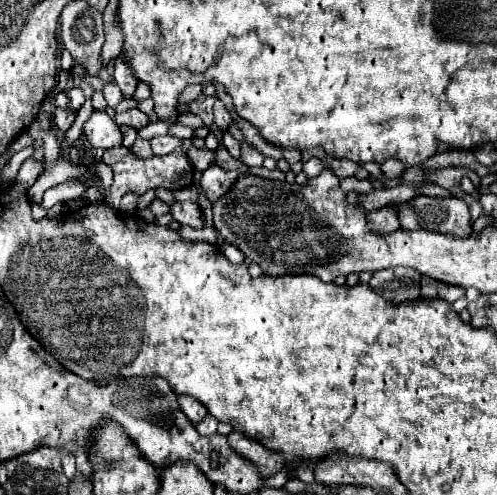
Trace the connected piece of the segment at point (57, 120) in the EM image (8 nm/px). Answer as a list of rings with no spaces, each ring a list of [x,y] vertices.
[[[56,108],[56,112],[54,112],[54,124],[56,124],[56,128],[60,132],[66,132],[72,126],[74,120],[76,120],[76,114],[70,108]]]

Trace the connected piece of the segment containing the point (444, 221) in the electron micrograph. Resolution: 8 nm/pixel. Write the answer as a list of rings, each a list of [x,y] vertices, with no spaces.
[[[418,196],[398,206],[398,210],[402,210],[404,230],[434,230],[440,234],[452,234],[456,238],[472,236],[472,218],[468,206],[464,200],[454,196]]]

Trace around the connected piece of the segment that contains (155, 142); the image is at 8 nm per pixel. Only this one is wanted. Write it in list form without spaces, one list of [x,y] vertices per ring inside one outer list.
[[[156,136],[150,142],[152,142],[154,154],[170,154],[172,150],[176,150],[176,148],[182,146],[182,140],[174,138],[174,136]]]

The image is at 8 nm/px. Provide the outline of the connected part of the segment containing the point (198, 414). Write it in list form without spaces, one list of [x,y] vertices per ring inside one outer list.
[[[178,396],[178,402],[180,402],[180,408],[182,412],[190,418],[192,424],[198,424],[200,420],[204,420],[204,416],[208,414],[206,412],[206,406],[202,406],[198,400],[194,398],[188,398],[188,396]]]

